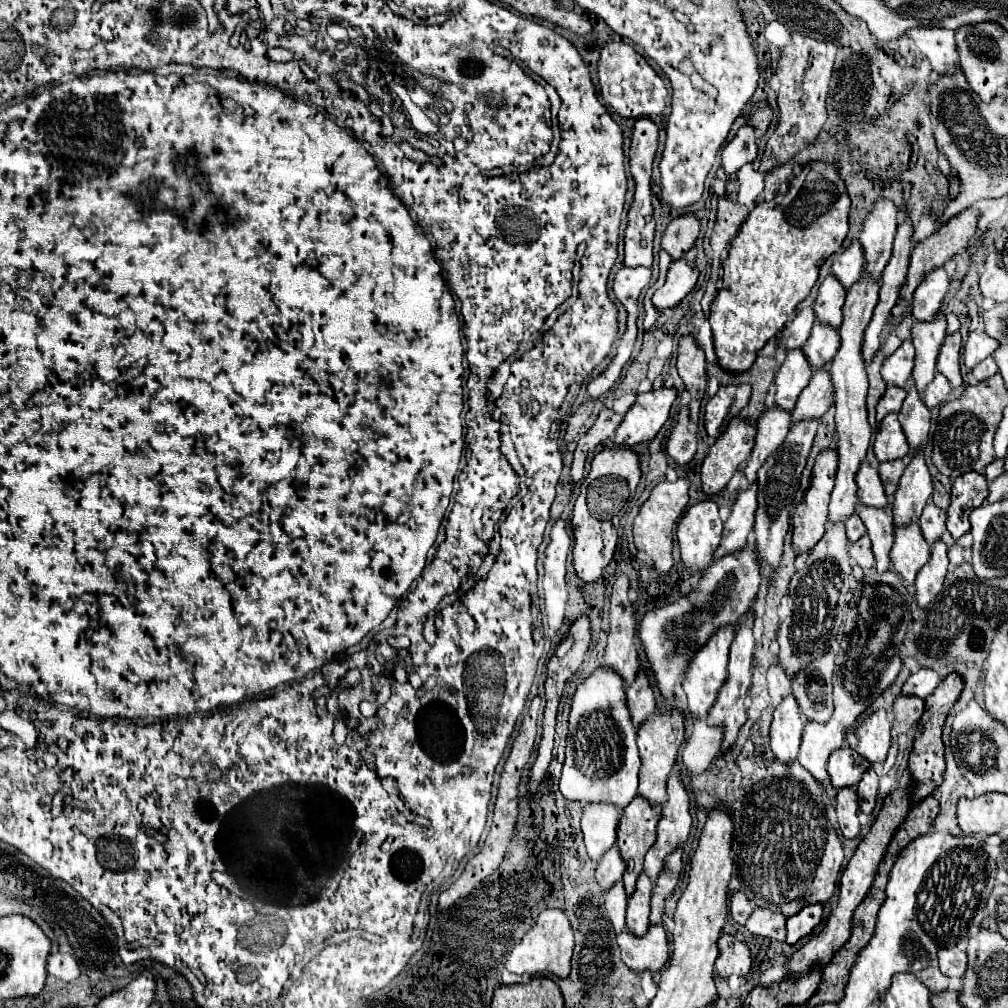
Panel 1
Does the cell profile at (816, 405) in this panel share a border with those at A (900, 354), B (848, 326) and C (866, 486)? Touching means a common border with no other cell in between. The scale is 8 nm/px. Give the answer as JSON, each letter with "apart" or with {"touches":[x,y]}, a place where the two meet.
{"A":"apart","B":{"touches":[832,385]},"C":"apart"}

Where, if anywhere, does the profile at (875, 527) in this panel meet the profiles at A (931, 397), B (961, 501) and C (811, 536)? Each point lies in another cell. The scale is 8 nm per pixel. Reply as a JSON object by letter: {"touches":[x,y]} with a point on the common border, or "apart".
{"A":"apart","B":"apart","C":"apart"}

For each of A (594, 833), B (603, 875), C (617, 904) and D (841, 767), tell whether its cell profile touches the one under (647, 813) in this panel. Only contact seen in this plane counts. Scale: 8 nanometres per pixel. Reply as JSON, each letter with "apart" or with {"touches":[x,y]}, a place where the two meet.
{"A":{"touches":[617,831]},"B":{"touches":[622,859]},"C":{"touches":[624,887]},"D":"apart"}

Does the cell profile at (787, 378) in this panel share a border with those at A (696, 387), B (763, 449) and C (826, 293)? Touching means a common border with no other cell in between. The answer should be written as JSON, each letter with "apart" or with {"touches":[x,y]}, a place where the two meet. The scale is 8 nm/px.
{"A":"apart","B":{"touches":[781,408]},"C":"apart"}

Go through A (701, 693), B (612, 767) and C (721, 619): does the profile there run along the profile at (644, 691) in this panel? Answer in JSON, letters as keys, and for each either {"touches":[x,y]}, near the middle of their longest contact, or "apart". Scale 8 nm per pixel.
{"A":"apart","B":{"touches":[629,709]},"C":{"touches":[656,691]}}

